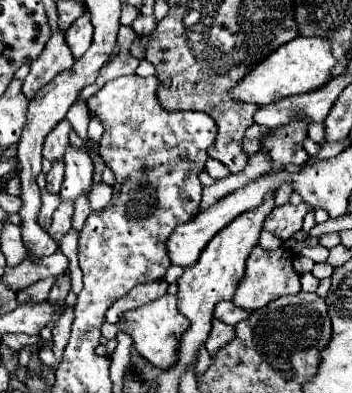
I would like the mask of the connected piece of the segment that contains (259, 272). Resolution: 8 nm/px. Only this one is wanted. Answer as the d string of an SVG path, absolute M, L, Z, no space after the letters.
M259 245L251 251L249 259L247 259L247 267L245 267L245 275L235 291L233 303L237 307L243 307L247 311L255 311L261 309L263 305L271 303L273 299L279 299L283 295L295 295L301 291L301 281L299 281L299 273L293 269L291 265L291 251L285 249L277 249L277 251L263 251Z

